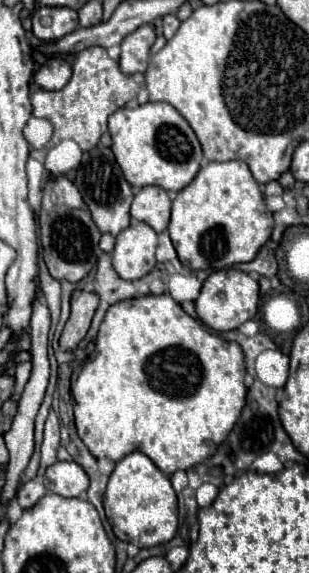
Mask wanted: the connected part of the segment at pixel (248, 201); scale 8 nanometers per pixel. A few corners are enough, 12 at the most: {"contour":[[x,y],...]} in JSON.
{"contour":[[207,162],[167,228],[191,270],[251,262],[273,218],[249,166]]}

